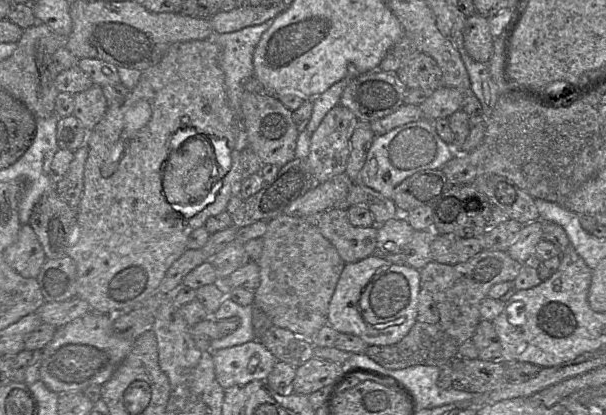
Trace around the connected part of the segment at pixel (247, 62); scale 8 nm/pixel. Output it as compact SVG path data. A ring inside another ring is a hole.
M268 20L260 25L245 27L231 33L214 33L212 36L212 40L221 50L220 66L224 73L228 102L240 120L241 102L245 90L243 85L245 79L254 76L254 51L272 22L273 20Z

